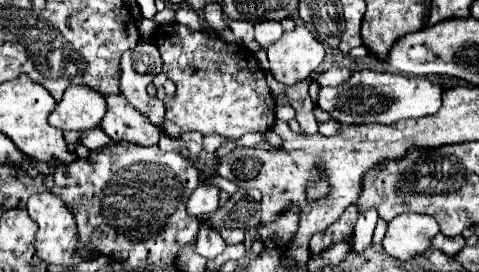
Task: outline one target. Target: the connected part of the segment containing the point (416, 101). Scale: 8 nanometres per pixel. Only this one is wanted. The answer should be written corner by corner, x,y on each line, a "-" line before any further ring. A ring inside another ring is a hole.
356,71
348,81
336,87
320,87
318,103
322,111
330,113
340,125
364,125
382,123
392,125
400,119
418,119
424,115
434,115
442,105
442,87
430,83
424,77
402,77
392,73
376,71

